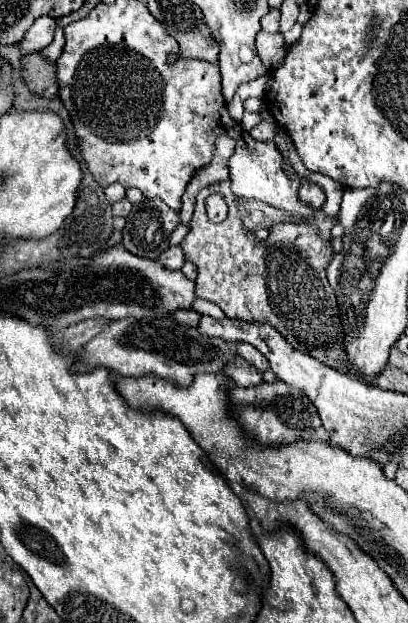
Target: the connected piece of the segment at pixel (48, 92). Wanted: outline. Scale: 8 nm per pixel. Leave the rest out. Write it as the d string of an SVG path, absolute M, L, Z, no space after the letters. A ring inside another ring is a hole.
M31 53L23 57L23 79L29 85L29 89L43 97L57 97L59 83L57 83L57 65L53 61L47 61L43 53Z

